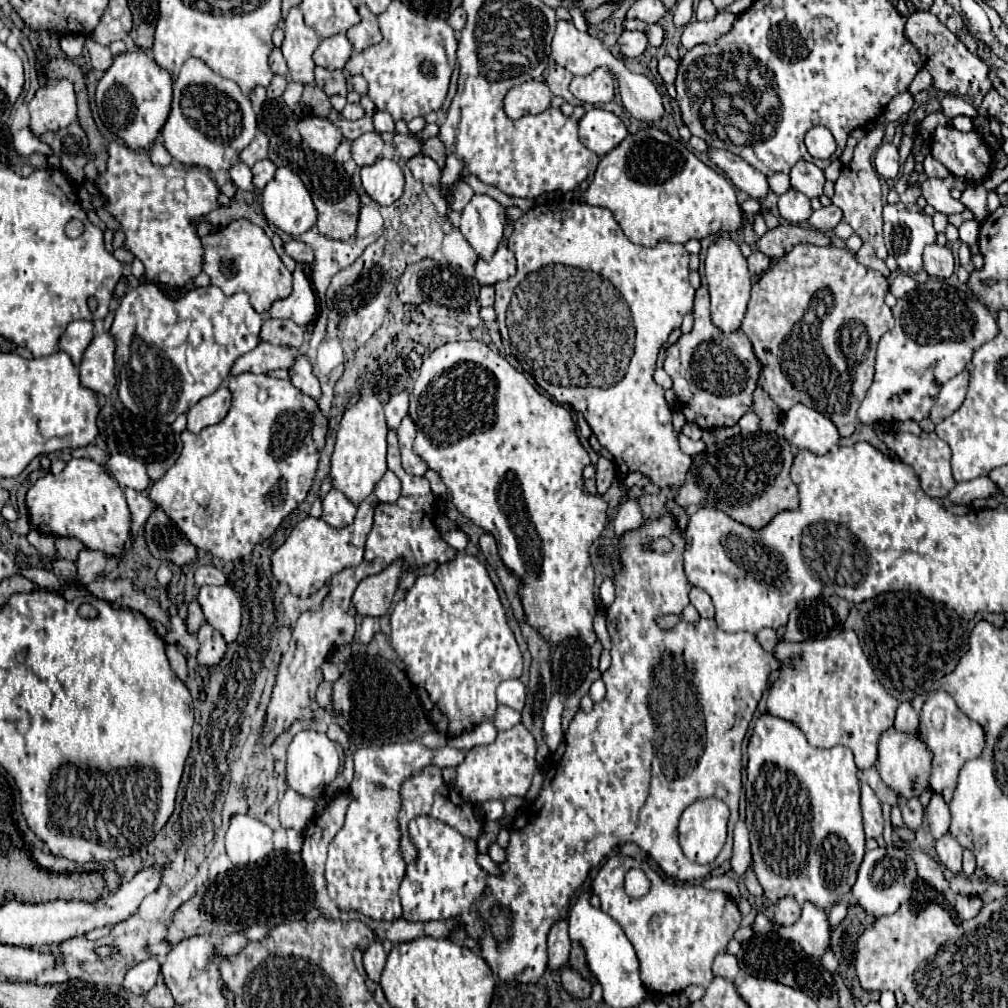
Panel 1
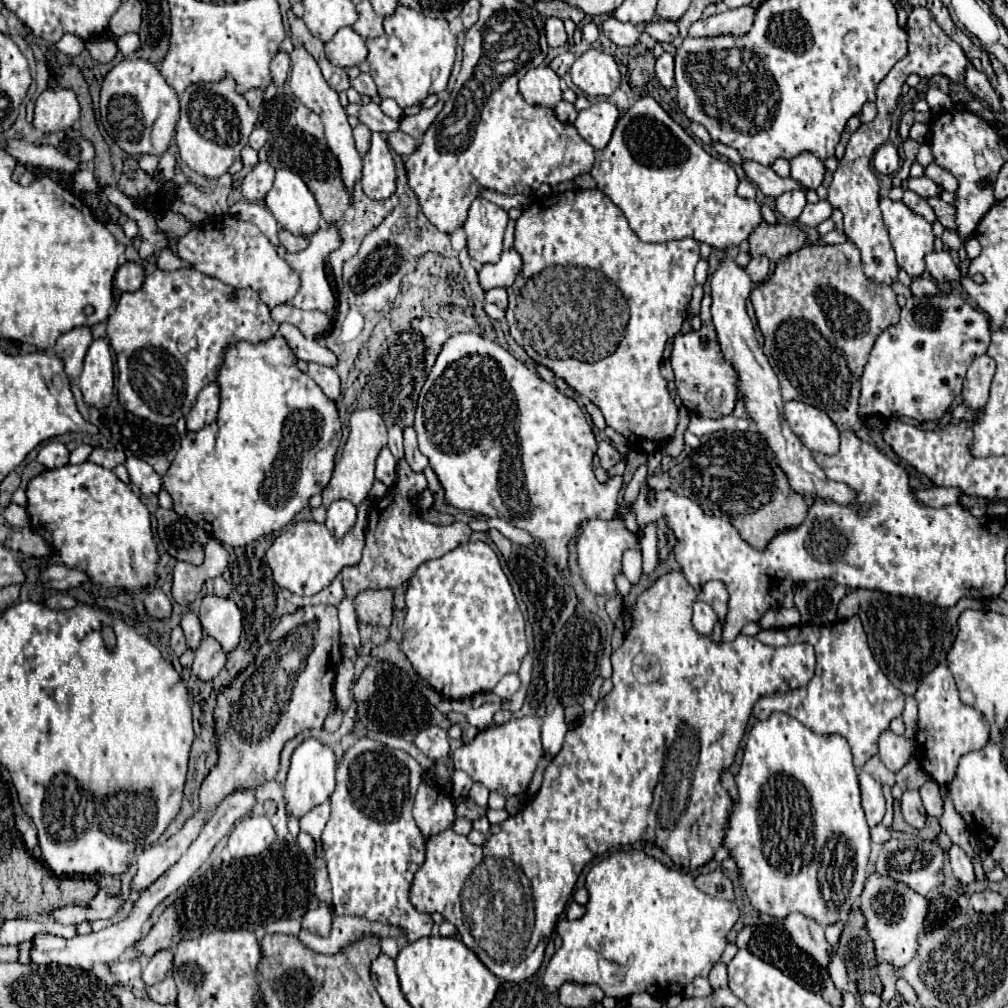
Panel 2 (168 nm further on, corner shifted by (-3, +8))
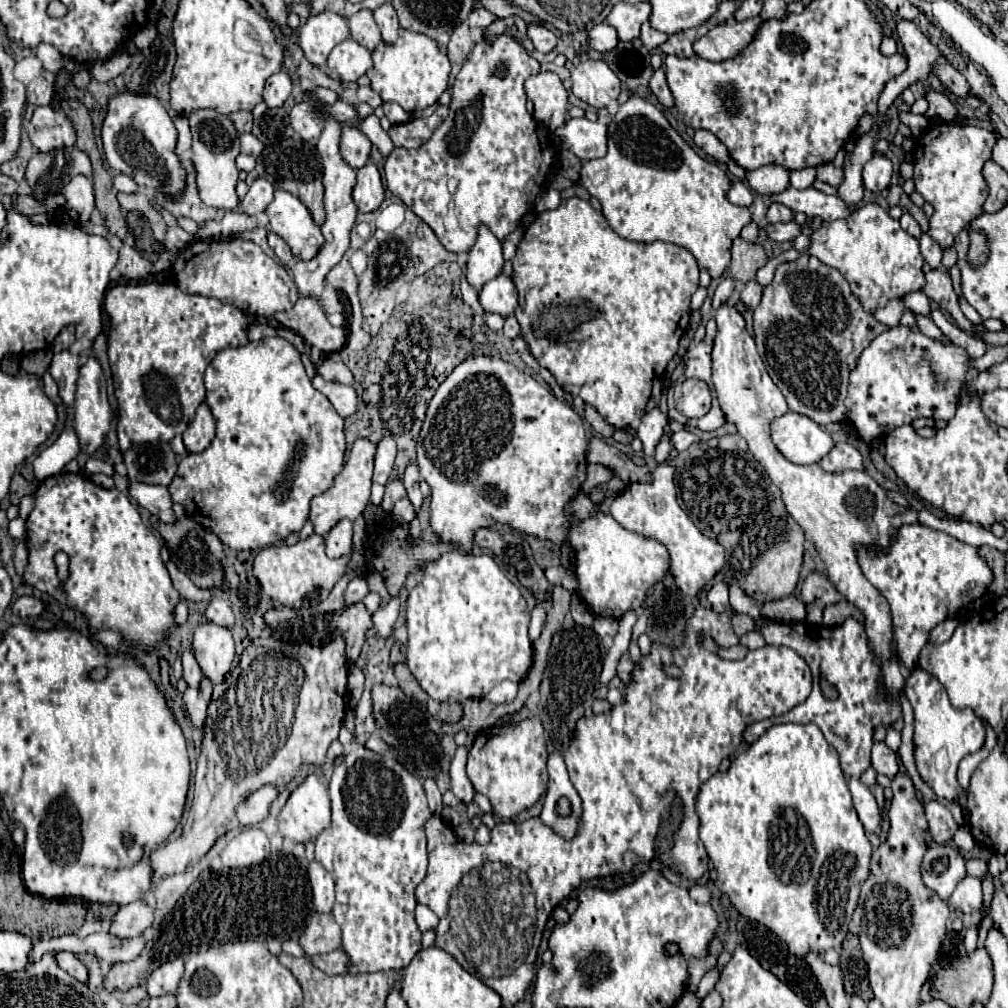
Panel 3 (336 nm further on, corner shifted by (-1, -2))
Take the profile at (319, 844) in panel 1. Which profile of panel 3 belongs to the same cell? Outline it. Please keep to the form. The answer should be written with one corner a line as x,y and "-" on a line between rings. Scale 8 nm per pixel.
342,949
326,953
326,955
316,955
310,959
318,969
326,971
328,975
338,975
346,973
346,955
342,955

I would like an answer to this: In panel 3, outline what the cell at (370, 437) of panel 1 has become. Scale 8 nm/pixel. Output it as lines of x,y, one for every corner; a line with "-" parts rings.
356,439
350,457
342,469
340,475
336,475
332,487
316,495
310,503
310,521
314,523
314,533
316,535
326,535
340,519
350,519
354,521
356,517
362,515
366,505
370,503
370,485
372,485
372,465
374,465
374,451
376,445
370,443
368,439

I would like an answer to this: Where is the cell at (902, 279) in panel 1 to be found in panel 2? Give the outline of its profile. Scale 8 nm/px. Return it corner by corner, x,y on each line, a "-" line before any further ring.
914,277
910,283
910,291
914,295
928,295
928,293
938,293
938,287
928,277

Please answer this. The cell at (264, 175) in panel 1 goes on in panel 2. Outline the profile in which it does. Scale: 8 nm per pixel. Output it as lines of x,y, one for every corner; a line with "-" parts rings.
268,161
258,163
242,181
242,195
246,201
262,201
274,183
274,167

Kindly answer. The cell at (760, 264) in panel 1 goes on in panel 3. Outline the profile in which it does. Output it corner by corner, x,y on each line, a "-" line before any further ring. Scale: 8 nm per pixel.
750,281
742,287
742,293
740,293
740,299
742,303
748,307
748,309
756,309
758,303
760,303
760,297
762,297
762,287
756,283
756,281

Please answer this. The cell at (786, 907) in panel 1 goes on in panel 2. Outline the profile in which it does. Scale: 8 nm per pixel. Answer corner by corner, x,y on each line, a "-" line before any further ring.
790,913
782,921
782,925
802,951
810,953
822,967
828,967
828,949
832,947
824,939
822,925
818,925
812,917
802,915
802,913

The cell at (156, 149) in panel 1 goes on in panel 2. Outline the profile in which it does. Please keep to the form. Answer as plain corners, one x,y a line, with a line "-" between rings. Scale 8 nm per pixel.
142,155
138,161
140,161
140,167
142,167
146,173
154,173
154,171
158,169
160,157
158,157
158,155

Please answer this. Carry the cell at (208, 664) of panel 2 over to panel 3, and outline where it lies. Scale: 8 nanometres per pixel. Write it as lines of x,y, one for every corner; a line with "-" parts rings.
204,677
202,679
202,691
190,691
190,689
186,689
186,693
182,697
184,715
192,723
192,727
196,727
196,729
204,727
210,695
212,695
212,683

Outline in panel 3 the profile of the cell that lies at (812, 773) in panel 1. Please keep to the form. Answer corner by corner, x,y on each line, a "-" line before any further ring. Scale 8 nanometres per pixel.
784,723
784,725
774,725
770,727
754,745
750,745
748,751
740,753
730,769
726,773
718,771
714,777
710,777
706,783
702,783
698,797
696,797
696,813
700,819
700,839
708,851
710,861
714,863
718,877
716,877
716,887
728,895
732,905
738,909
740,915
758,921
766,925
770,931
774,931
790,949
792,955
796,957
806,957
810,951
824,955
828,949
838,949
842,941
848,935
848,923
852,919
852,913
858,903
860,887
868,879
868,867
870,867
870,855
872,855
872,845
864,835
864,827
854,811
852,797
848,791
848,783
844,779
844,773
838,763
838,753
834,747
824,739
822,731
814,723

